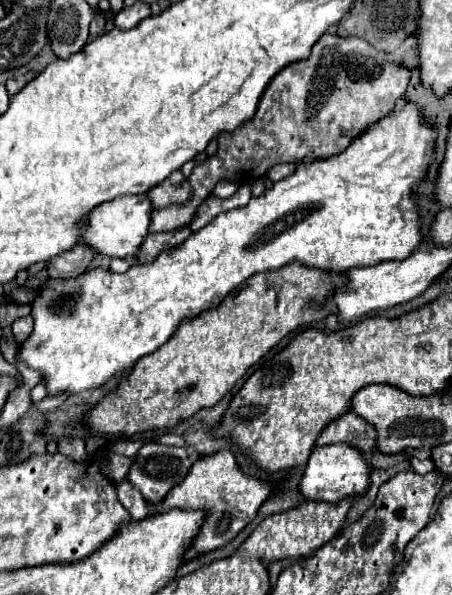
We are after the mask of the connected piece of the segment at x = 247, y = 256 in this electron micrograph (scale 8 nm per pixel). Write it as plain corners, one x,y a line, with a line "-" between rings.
403,101
393,115
367,127
345,151
329,159
299,165
293,175
277,181
261,197
253,197
247,207
221,213
175,249
163,249
153,263
137,263
123,275
95,267
69,279
49,277
31,301
33,331
19,343
17,361
41,373
41,385
47,387
47,397
61,393
75,395
101,387
123,369
131,369
141,357
159,349
183,317
195,317
217,307
227,293
255,273
277,271
293,261
319,271
345,271
387,259
405,259
421,241
419,213
411,193
431,163
433,139
435,131
431,123
421,117
417,105

